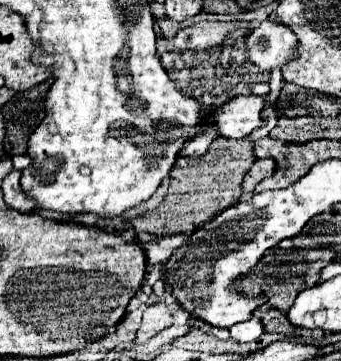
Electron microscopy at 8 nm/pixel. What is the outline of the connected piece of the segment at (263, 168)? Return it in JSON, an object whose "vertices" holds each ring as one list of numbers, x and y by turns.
{"vertices":[[270,158,256,160,256,162,254,162,254,166,252,166,252,170,248,172,248,176,246,176,246,178,244,178,244,182,242,182,242,192,244,192,244,194,254,192,256,184,258,184,260,180,264,180,266,176,270,176,270,174,274,172,274,168,276,168,276,162,272,162]]}

